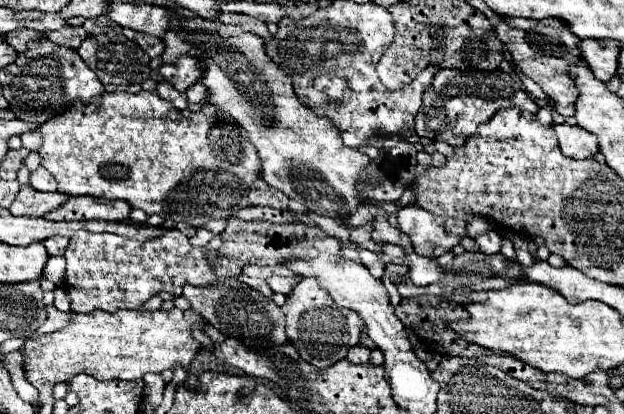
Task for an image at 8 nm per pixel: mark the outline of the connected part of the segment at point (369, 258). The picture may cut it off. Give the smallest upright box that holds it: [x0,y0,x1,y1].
[354,247,385,279]

